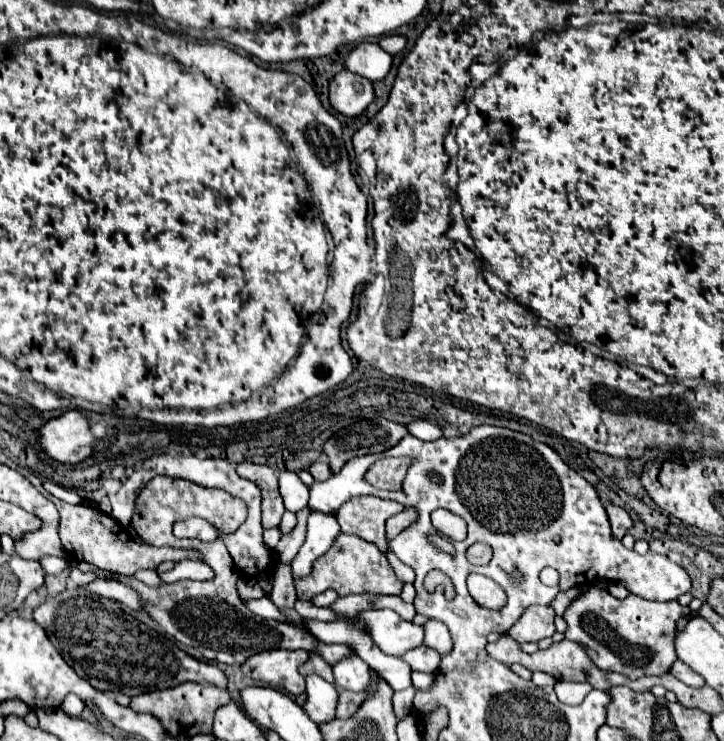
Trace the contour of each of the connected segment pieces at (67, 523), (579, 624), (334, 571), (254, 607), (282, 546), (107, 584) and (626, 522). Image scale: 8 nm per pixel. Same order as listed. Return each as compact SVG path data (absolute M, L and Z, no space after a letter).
M46 494L58 508L60 512L60 526L58 526L58 534L62 540L62 546L66 550L66 554L70 558L82 560L82 562L90 562L98 568L110 570L110 572L120 572L126 576L134 576L138 570L156 570L160 562L166 560L182 560L182 558L192 558L198 560L198 554L190 552L186 554L184 550L166 550L166 548L156 548L156 546L140 546L134 542L134 538L130 538L126 534L126 530L122 526L118 526L118 522L114 522L114 518L110 518L108 514L100 512L98 508L92 508L88 504L66 504L50 494Z
M590 586L576 598L564 612L568 624L566 638L578 642L590 660L604 672L618 672L630 680L642 676L662 676L676 662L674 628L680 616L690 616L690 610L674 602L652 602L630 594L624 600L614 598L610 592Z
M338 534L334 544L326 554L322 554L314 562L314 570L310 578L304 578L302 582L296 582L296 592L300 600L310 600L314 594L320 594L324 590L336 590L340 596L348 594L400 594L402 582L396 578L394 570L390 568L384 554L378 552L378 548L358 536L350 534Z
M262 596L262 598L258 598L258 600L244 600L244 604L246 604L246 608L248 608L250 612L254 612L254 614L258 614L258 616L262 616L262 618L286 622L286 618L282 618L282 614L278 612L278 608L276 608L266 596Z
M306 506L306 508L302 508L296 516L298 516L298 524L296 524L296 528L290 532L290 534L286 534L286 536L282 536L282 540L278 542L278 546L274 548L274 552L278 554L278 562L290 562L294 556L296 556L296 552L298 552L298 548L302 546L302 540L306 538L306 520L308 520L308 516L312 514L314 510L310 508L310 506Z
M94 580L90 584L84 586L86 590L90 590L90 594L100 594L104 598L112 598L112 600L120 600L126 606L134 608L134 610L142 610L138 594L134 594L134 590L130 590L128 586L122 586L120 582L110 582L110 580Z
M610 504L610 506L606 508L606 512L608 512L610 524L612 524L612 536L614 536L616 540L622 540L622 536L624 536L624 534L628 532L628 528L632 526L632 520L630 520L628 512L622 510L622 508L618 508L618 506L614 506L614 504Z

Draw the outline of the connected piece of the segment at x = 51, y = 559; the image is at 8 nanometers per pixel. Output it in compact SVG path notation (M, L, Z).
M44 556L38 562L42 564L42 570L46 574L60 574L64 568L68 568L68 560L66 558L58 558L58 556Z

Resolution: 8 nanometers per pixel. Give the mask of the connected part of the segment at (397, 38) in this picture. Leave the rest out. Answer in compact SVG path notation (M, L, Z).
M392 34L392 36L384 36L380 42L378 42L388 54L398 54L398 52L402 52L404 48L406 48L406 38L404 36L400 36L400 34Z

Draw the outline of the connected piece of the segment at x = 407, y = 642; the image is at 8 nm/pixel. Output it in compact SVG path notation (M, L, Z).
M368 610L362 612L358 620L364 620L366 626L370 626L374 642L386 654L402 656L410 648L420 646L424 638L422 626L402 620L392 610Z

